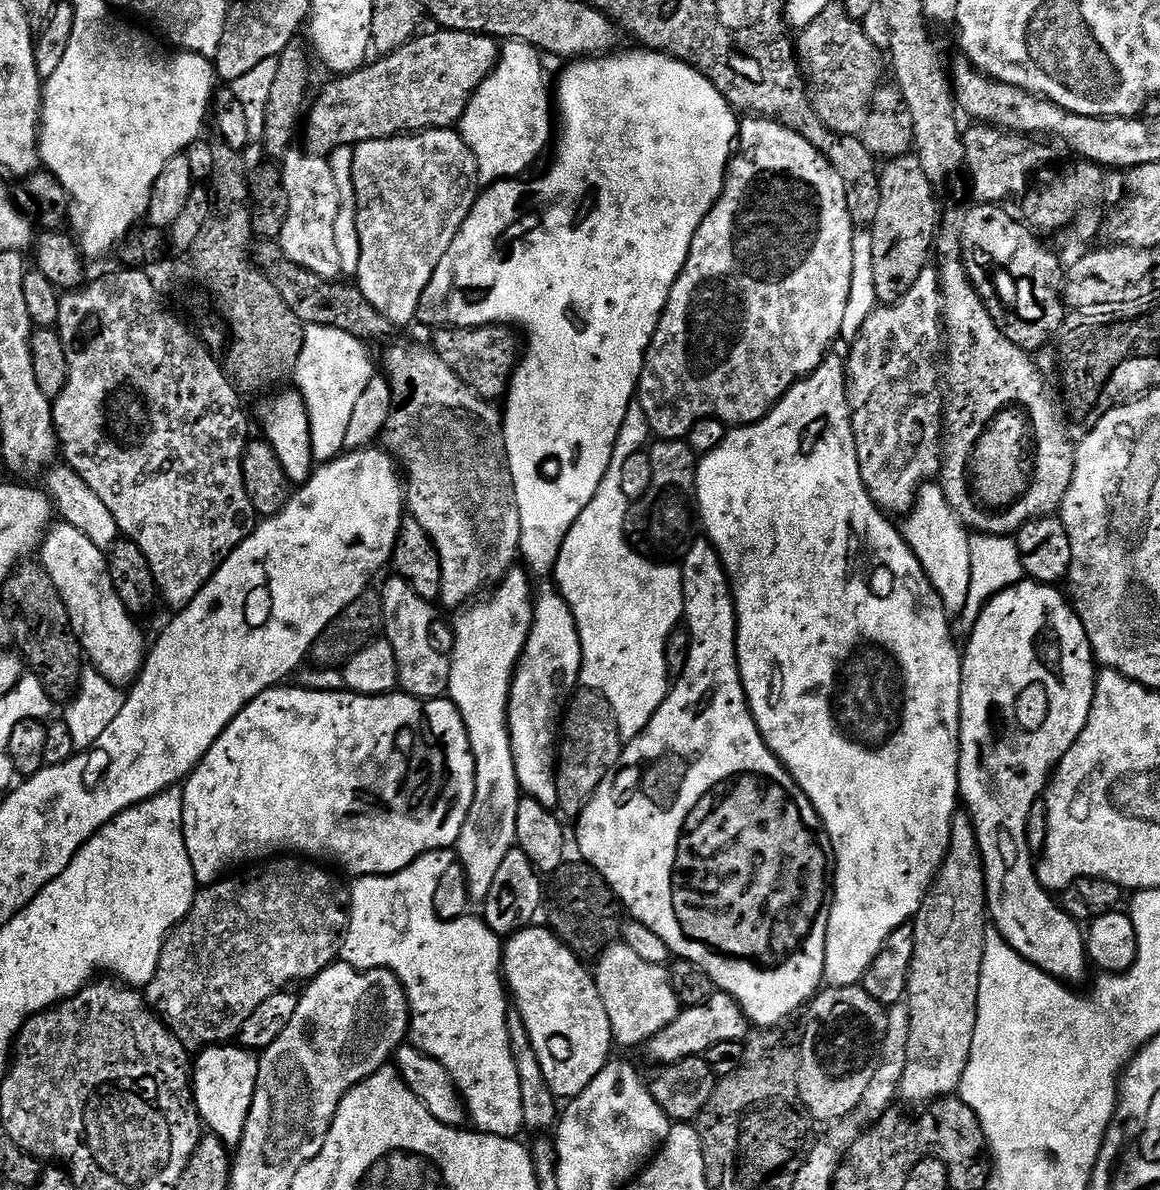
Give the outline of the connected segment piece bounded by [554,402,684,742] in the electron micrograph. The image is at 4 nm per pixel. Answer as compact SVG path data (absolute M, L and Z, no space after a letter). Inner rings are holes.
M633 402L629 405L627 414L623 418L623 423L620 426L619 435L616 438L615 450L612 455L613 467L606 470L606 474L602 478L602 482L598 486L598 490L594 494L594 498L590 502L590 506L586 506L582 510L582 514L578 514L578 518L568 527L564 541L560 546L560 552L554 557L556 563L556 584L560 587L558 592L559 599L567 602L572 611L572 617L576 623L576 629L580 635L580 645L582 646L582 662L580 663L580 679L579 683L585 689L593 692L601 692L606 698L606 702L610 702L612 713L616 719L616 725L620 731L621 741L627 742L632 740L648 725L652 715L658 710L658 706L662 706L662 702L668 696L668 689L670 687L670 676L668 680L668 656L664 651L668 648L668 635L676 628L676 623L681 623L684 620L684 583L682 582L682 574L677 565L672 565L672 562L657 562L655 559L641 556L635 548L628 542L628 537L624 531L624 519L628 516L630 507L630 499L623 493L621 474L619 467L626 462L626 459L643 451L649 443L648 438L651 439L652 431L649 426L649 420L646 418L645 411L642 410L638 402ZM612 608L620 608L620 616L616 612L612 612Z

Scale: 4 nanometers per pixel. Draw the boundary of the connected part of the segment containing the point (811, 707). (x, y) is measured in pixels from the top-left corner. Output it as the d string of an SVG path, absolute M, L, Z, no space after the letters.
M828 354L821 359L820 364L813 372L796 381L775 404L769 409L768 413L761 420L754 424L736 426L725 435L724 440L716 449L703 453L699 457L696 465L696 494L694 497L695 507L698 509L698 520L704 523L707 539L711 540L716 548L716 553L720 555L721 562L724 563L725 572L736 576L760 576L760 588L748 588L744 580L735 581L732 588L732 599L736 606L736 657L740 667L740 677L744 683L744 693L748 699L748 709L752 711L754 722L758 726L760 736L766 742L766 746L772 753L780 759L781 764L788 769L789 774L796 780L801 790L810 798L814 810L822 818L824 828L828 832L828 837L832 843L832 855L834 857L834 899L831 901L828 910L828 925L826 926L826 962L824 963L824 978L832 988L846 988L859 985L867 973L867 968L874 962L875 956L883 950L884 943L890 938L891 932L898 930L904 924L909 923L915 917L916 911L924 904L924 898L928 894L928 889L932 886L932 881L936 879L936 873L944 864L944 859L949 848L953 847L952 840L952 815L958 808L958 797L960 795L960 687L962 686L962 659L961 649L956 648L952 641L952 628L948 625L950 615L943 606L943 600L936 593L934 586L928 580L923 567L920 565L918 557L912 552L910 546L900 535L899 527L894 523L891 524L889 517L881 509L877 508L876 503L870 498L862 478L860 477L860 467L858 466L856 456L850 451L849 441L852 439L852 426L849 423L850 413L848 410L848 397L846 395L846 364L843 359L840 360L833 354Z

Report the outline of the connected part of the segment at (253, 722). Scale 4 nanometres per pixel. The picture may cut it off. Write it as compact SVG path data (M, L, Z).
M288 686L268 688L250 701L230 722L230 726L226 726L214 746L210 746L208 753L183 781L184 837L190 862L194 866L197 885L214 884L225 874L249 862L260 862L265 858L275 857L279 848L285 848L288 851L285 853L299 854L316 862L337 864L338 867L345 868L352 878L359 878L388 876L391 872L401 872L403 868L414 863L423 852L432 852L435 848L452 848L455 845L462 834L466 814L470 814L470 806L474 802L476 763L468 731L462 722L462 714L451 699L415 700L413 696L406 696L399 690L393 690L383 696L359 696L356 692L347 690L315 692L312 688L284 687Z

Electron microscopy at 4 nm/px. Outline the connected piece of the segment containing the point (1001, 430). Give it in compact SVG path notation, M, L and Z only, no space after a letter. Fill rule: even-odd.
M998 396L992 416L984 420L962 462L962 484L966 498L978 516L1012 516L1024 498L1030 496L1038 472L1040 442L1036 440L1036 424L1026 426L1024 418L1012 410L1010 396Z

